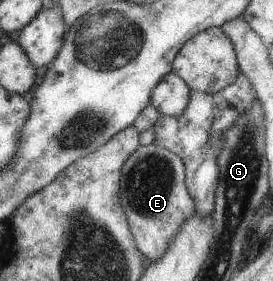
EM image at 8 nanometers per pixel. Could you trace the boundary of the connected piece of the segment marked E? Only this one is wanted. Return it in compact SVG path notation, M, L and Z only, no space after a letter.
M152 143L139 145L130 153L121 168L119 199L132 239L146 263L158 261L168 243L174 239L178 227L194 215L194 201L185 187L185 170L182 161L174 154Z

